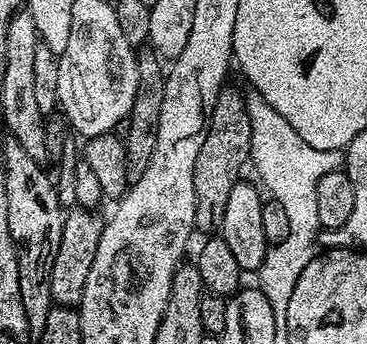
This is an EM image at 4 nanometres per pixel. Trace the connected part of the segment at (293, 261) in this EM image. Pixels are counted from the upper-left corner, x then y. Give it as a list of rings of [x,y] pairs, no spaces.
[[[253,89],[245,92],[248,121],[252,123],[252,143],[250,145],[249,162],[254,163],[258,175],[262,178],[261,186],[268,192],[269,198],[280,201],[284,214],[288,216],[288,237],[284,241],[267,246],[264,261],[256,272],[256,286],[268,297],[272,305],[272,313],[276,321],[285,324],[288,313],[288,301],[292,298],[292,289],[296,289],[296,281],[300,281],[300,273],[308,269],[314,260],[316,244],[320,239],[320,217],[316,217],[316,185],[320,185],[320,177],[324,173],[339,170],[344,163],[342,151],[336,149],[312,149],[268,101],[260,97]]]

